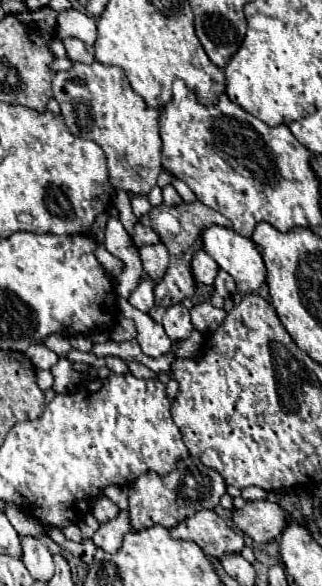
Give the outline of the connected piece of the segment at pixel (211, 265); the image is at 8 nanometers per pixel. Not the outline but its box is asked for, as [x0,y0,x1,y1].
[192,250,218,286]

